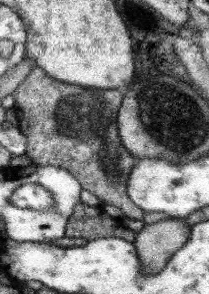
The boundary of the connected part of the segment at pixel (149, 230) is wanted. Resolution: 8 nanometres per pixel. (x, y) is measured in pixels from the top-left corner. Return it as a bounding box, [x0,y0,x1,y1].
[133,219,191,275]

